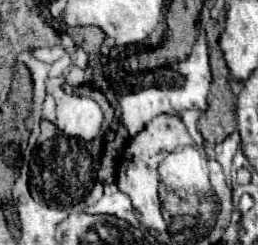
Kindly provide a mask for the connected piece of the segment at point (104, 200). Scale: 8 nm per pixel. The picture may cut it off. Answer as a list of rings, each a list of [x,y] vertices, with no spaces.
[[[121,191],[115,195],[103,195],[102,198],[92,206],[87,206],[85,211],[89,214],[108,214],[119,219],[129,221],[135,228],[143,229],[143,225],[135,219],[131,199]]]

